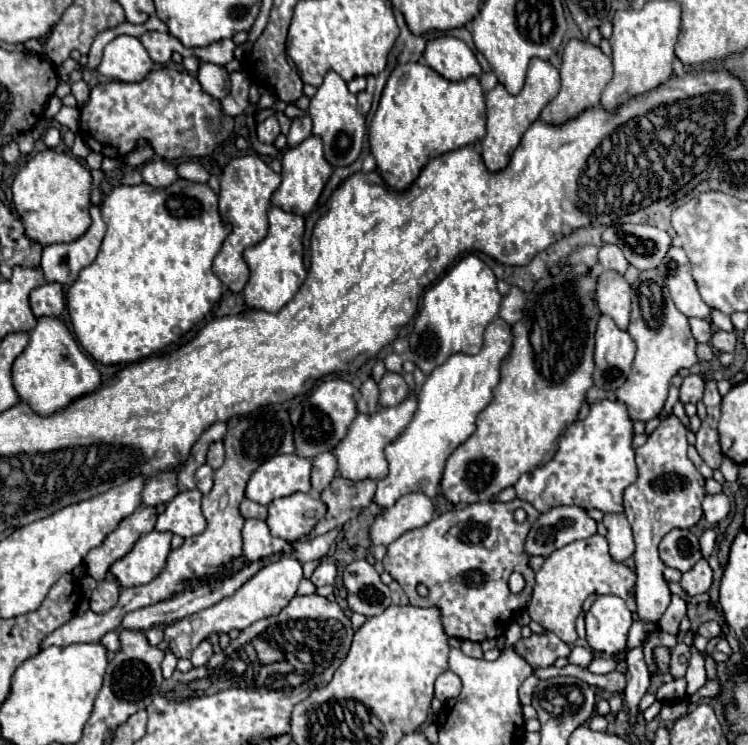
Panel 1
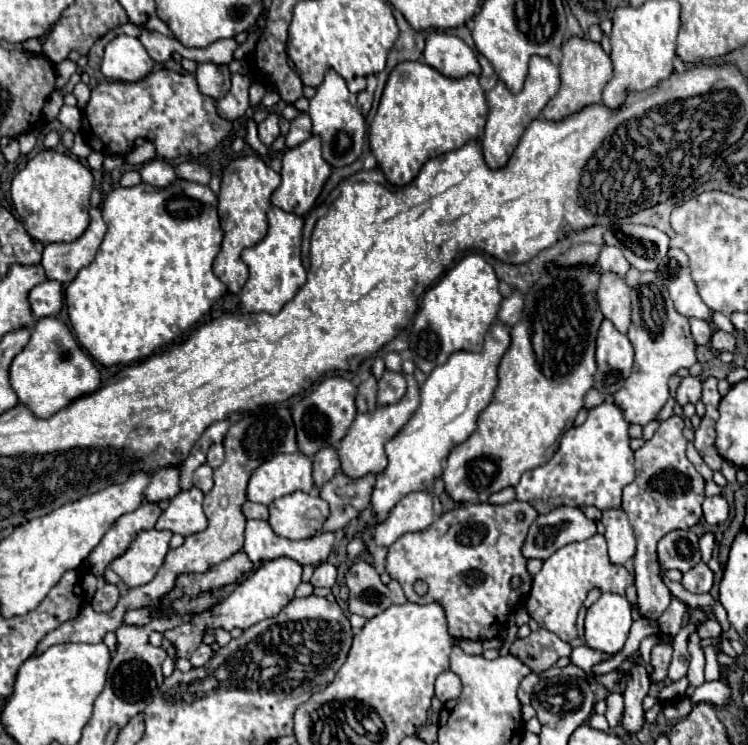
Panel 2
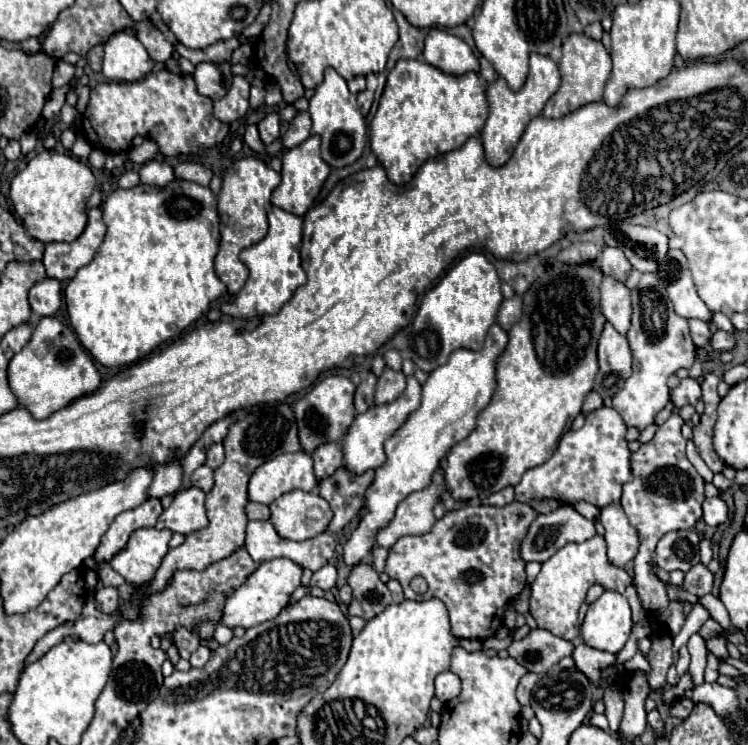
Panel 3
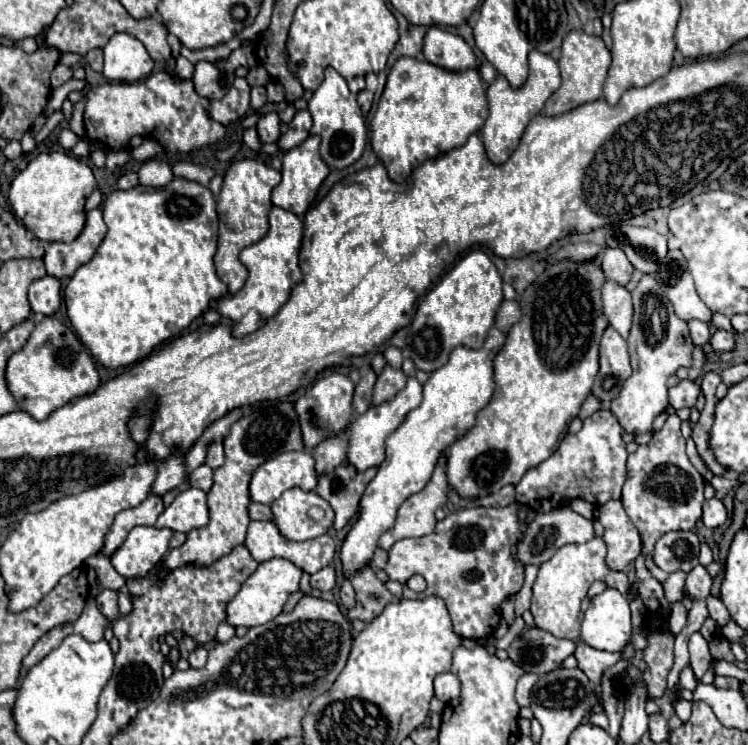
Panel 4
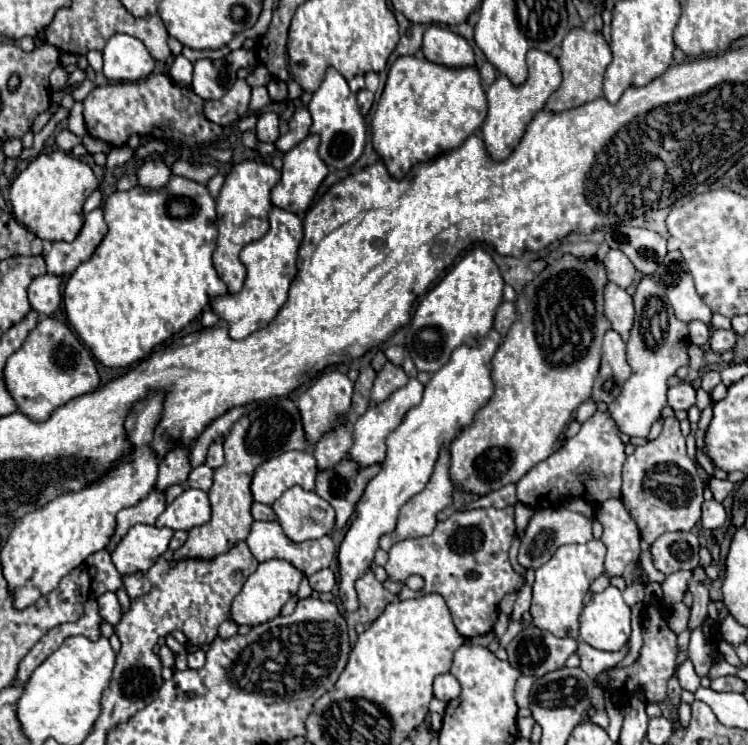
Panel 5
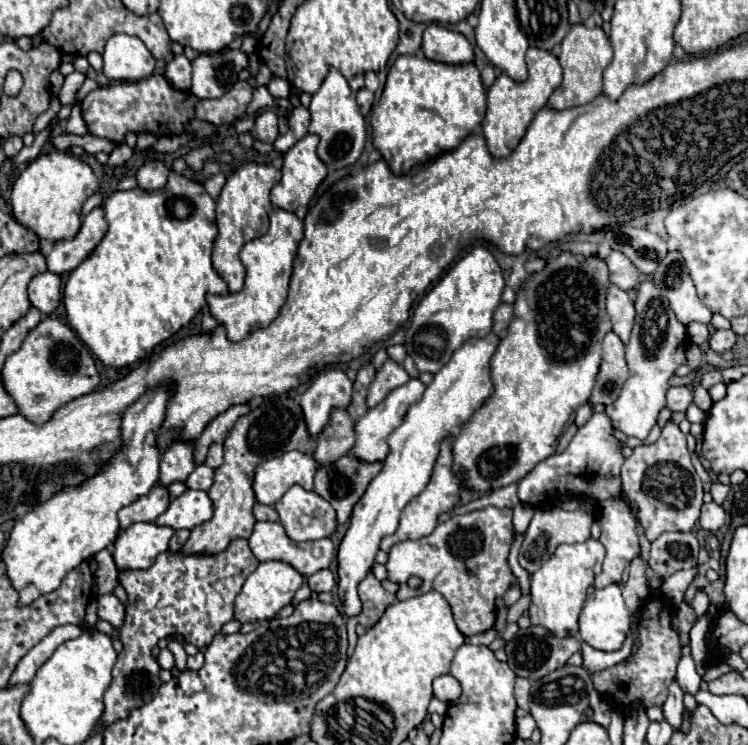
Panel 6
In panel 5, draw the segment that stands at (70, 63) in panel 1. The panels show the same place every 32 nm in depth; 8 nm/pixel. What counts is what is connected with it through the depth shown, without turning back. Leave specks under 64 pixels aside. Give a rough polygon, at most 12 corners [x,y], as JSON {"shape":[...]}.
{"shape":[[57,66],[50,74],[52,91],[66,84],[69,73],[63,66]]}

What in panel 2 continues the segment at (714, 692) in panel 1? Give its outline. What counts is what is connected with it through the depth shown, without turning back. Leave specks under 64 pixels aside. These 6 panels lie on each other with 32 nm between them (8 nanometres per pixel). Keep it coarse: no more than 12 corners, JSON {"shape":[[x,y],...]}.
{"shape":[[704,682],[692,702],[710,702],[714,708],[732,704],[732,692],[722,682]]}

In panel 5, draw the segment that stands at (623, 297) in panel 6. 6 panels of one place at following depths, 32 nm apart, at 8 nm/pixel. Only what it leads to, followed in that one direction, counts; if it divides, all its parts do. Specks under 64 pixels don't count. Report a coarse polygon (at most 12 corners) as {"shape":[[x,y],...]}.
{"shape":[[608,284],[604,310],[622,340],[634,322],[632,298]]}

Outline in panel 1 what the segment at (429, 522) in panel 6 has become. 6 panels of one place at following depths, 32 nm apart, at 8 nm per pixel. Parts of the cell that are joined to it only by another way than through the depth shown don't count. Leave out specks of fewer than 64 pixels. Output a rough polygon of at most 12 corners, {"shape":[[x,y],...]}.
{"shape":[[406,494],[370,526],[388,546],[426,526],[434,508],[426,494]]}

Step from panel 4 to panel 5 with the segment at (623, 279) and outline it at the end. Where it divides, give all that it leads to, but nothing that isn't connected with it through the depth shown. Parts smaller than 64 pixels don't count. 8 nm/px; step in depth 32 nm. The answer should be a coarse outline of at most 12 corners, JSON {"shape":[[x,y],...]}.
{"shape":[[620,250],[602,260],[608,280],[628,288],[636,280],[634,264]]}

